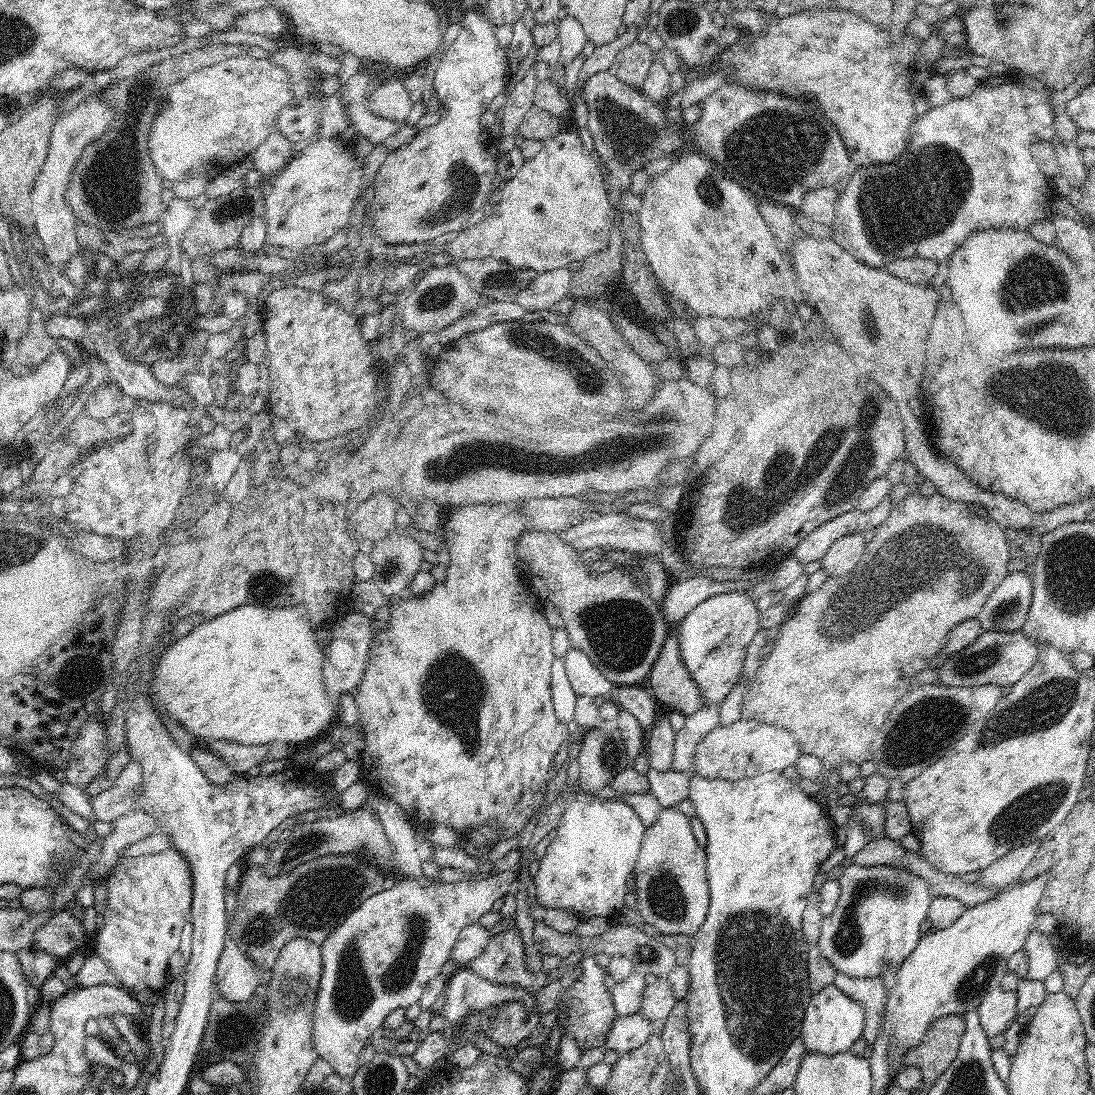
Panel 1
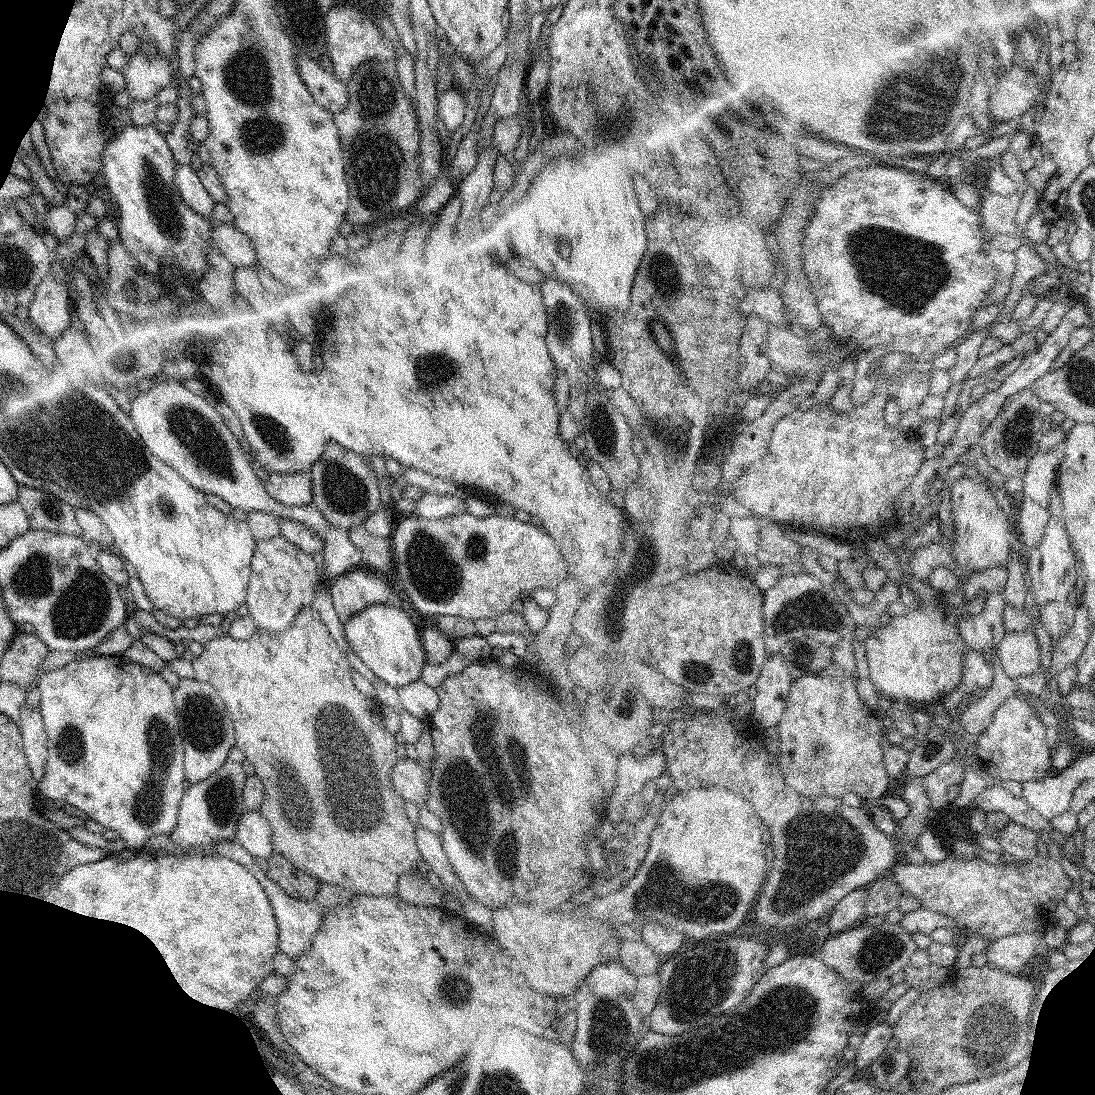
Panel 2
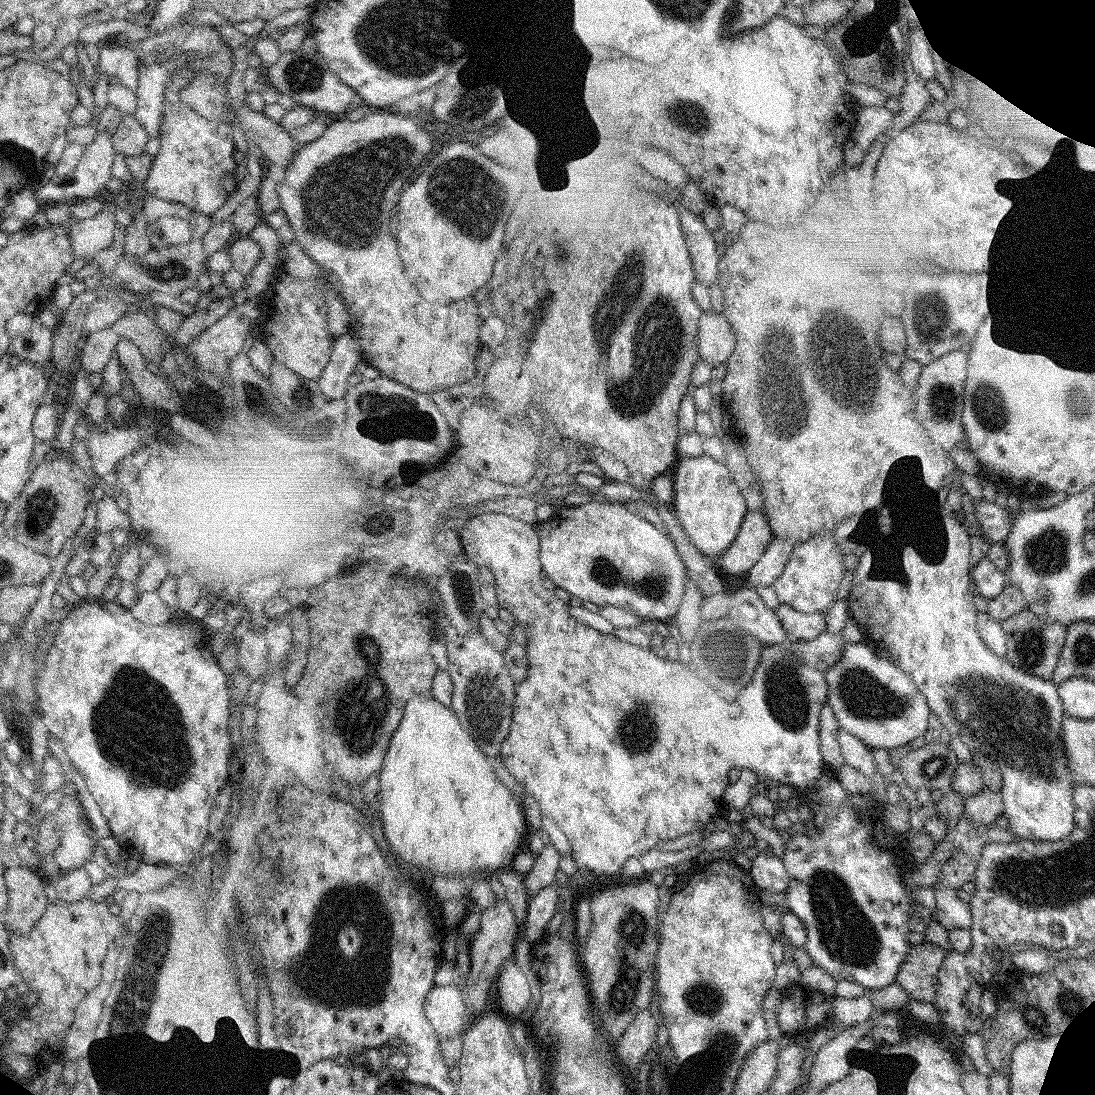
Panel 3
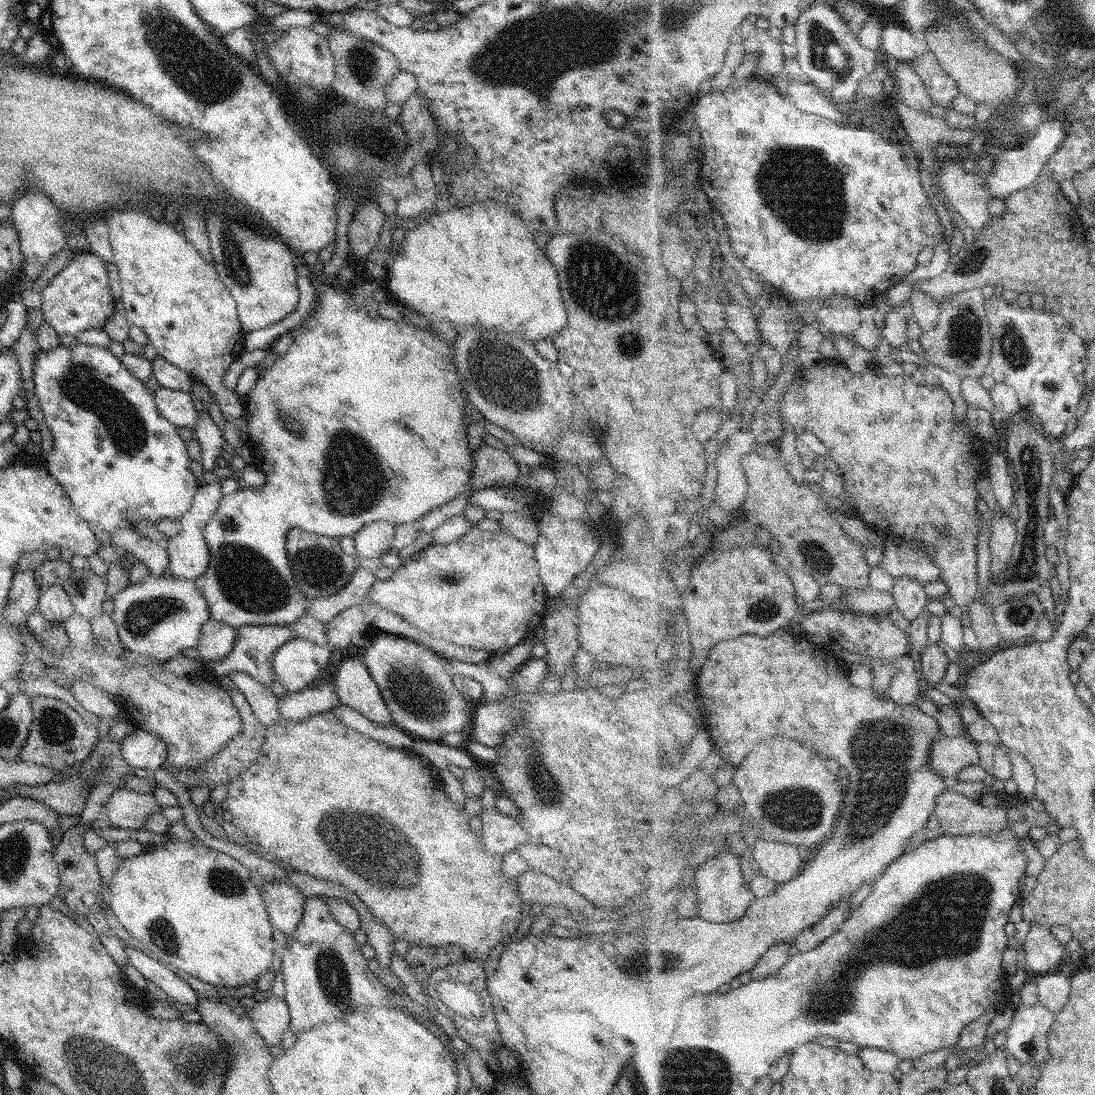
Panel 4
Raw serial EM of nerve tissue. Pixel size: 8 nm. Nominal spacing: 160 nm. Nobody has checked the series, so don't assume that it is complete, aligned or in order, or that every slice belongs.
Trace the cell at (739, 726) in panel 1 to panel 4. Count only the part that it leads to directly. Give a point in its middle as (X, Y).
(298, 662)

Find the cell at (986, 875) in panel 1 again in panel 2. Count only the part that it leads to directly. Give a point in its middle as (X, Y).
(30, 727)

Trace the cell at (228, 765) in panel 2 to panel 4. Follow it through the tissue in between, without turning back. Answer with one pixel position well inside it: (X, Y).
(325, 977)

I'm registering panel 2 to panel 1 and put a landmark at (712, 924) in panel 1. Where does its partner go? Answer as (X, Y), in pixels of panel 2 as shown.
(135, 431)

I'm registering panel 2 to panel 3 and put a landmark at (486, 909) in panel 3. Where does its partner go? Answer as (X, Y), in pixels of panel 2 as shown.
(505, 165)

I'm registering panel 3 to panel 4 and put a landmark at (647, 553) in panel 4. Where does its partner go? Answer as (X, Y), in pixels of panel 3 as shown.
(452, 495)

